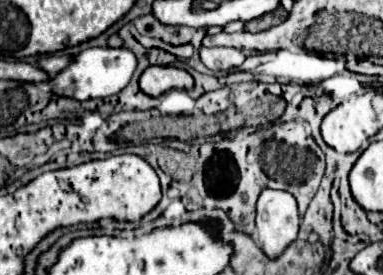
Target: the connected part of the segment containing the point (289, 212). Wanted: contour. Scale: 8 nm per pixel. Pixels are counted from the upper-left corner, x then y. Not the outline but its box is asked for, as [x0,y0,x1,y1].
[257,188,299,258]

